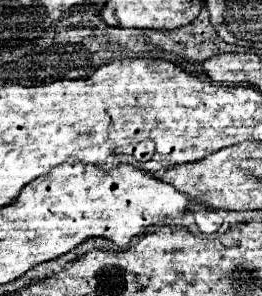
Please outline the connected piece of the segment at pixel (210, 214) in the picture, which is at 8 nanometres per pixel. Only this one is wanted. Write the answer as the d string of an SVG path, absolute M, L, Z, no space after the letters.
M197 210L195 222L201 234L215 234L219 232L219 226L223 224L223 214L217 210Z

